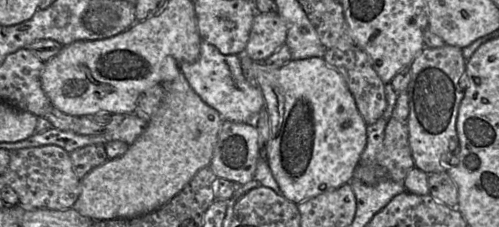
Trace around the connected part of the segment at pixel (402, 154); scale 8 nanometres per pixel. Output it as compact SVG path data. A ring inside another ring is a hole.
M391 117L380 151L371 163L358 164L353 178L367 185L376 185L385 180L403 182L413 167L406 121Z

